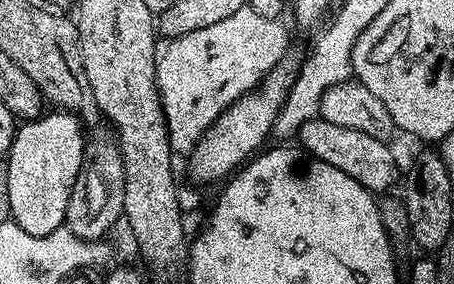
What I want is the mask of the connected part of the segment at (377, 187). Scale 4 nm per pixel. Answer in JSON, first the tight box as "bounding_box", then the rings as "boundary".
{"bounding_box":[300,118,398,194],"boundary":[[[314,118],[302,126],[300,140],[300,147],[312,159],[327,162],[327,166],[335,166],[335,170],[343,170],[343,174],[355,178],[355,182],[359,182],[359,186],[363,186],[369,192],[385,194],[390,191],[388,188],[396,180],[398,183],[397,160],[388,148],[390,145],[379,138],[371,138],[371,134],[359,134],[359,130],[347,130],[347,126],[335,126],[335,122]]]}

